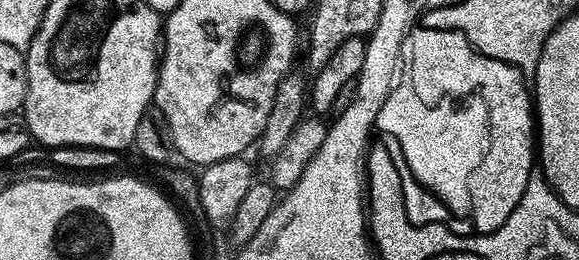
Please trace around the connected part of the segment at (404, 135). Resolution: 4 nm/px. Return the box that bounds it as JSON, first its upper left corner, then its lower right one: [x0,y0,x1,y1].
[375,25,537,235]

